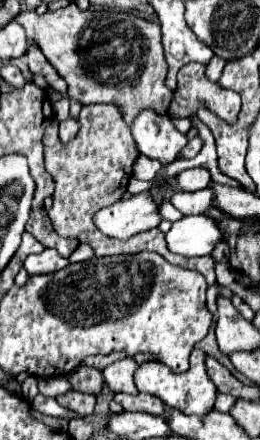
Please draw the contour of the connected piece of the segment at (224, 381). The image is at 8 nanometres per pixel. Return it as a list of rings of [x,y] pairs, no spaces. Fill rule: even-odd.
[[[207,356],[205,364],[207,364],[207,374],[209,374],[209,378],[213,380],[213,384],[217,386],[217,390],[239,398],[239,394],[241,394],[241,390],[243,390],[243,384],[241,384],[223,364],[219,364],[215,358]]]

